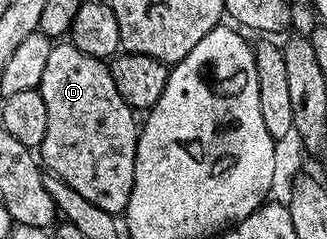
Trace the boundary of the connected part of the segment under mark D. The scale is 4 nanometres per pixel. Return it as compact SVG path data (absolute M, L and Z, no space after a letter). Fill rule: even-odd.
M54 42L51 53L47 53L47 69L43 69L39 90L47 104L47 137L39 148L44 166L71 185L75 193L87 197L91 205L120 216L133 188L139 123L133 120L133 108L119 97L108 66L79 53L71 42Z

